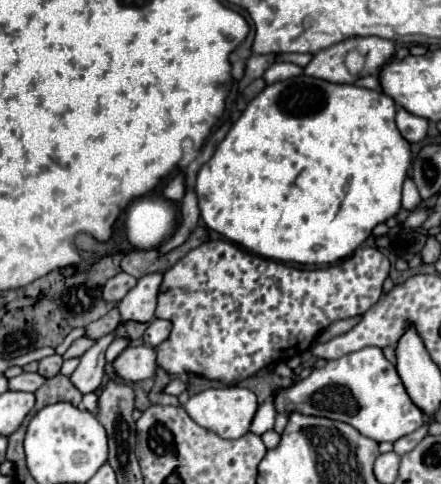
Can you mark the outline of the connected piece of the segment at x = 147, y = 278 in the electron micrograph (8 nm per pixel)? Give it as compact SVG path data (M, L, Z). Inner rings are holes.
M161 272L145 274L143 278L139 278L137 286L133 290L129 290L129 294L119 302L121 322L125 322L125 320L135 320L135 322L153 320L161 282L163 282Z

